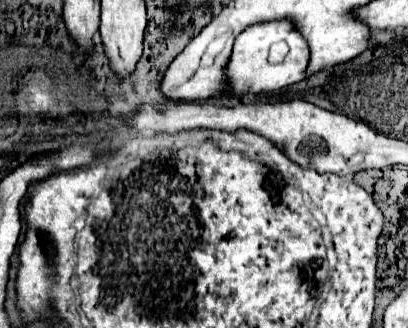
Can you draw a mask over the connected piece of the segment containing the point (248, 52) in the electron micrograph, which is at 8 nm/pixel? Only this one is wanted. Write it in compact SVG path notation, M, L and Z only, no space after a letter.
M280 18L280 20L252 24L234 42L234 52L226 66L230 82L228 96L244 96L248 92L250 94L272 92L296 84L308 76L306 74L308 60L310 60L308 42L304 40L304 36L300 36L292 20Z

